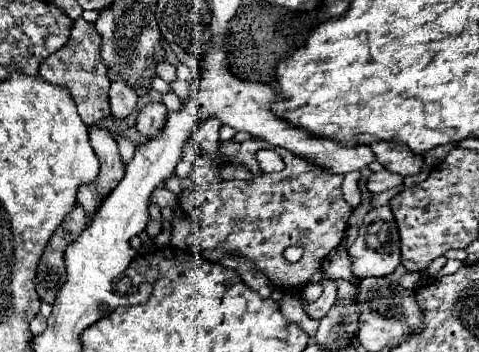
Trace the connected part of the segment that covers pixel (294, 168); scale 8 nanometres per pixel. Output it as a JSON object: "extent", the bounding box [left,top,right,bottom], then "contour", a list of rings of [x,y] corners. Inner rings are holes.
{"extent":[181,148,353,290],"contour":[[[279,148],[275,150],[285,162],[285,170],[275,172],[275,174],[255,172],[253,182],[223,182],[223,178],[219,178],[219,170],[215,170],[211,162],[207,162],[205,158],[197,158],[189,176],[193,182],[193,190],[181,194],[181,206],[199,224],[197,238],[199,238],[201,250],[225,248],[241,258],[249,258],[257,264],[261,272],[269,276],[275,288],[287,290],[287,288],[305,286],[309,278],[321,268],[323,258],[343,242],[347,220],[353,210],[343,198],[341,174],[331,174],[329,170],[323,170],[303,158],[295,158],[293,154],[287,154],[287,150],[279,150]],[[293,244],[299,244],[305,248],[303,258],[295,264],[283,258],[283,250]]]}

